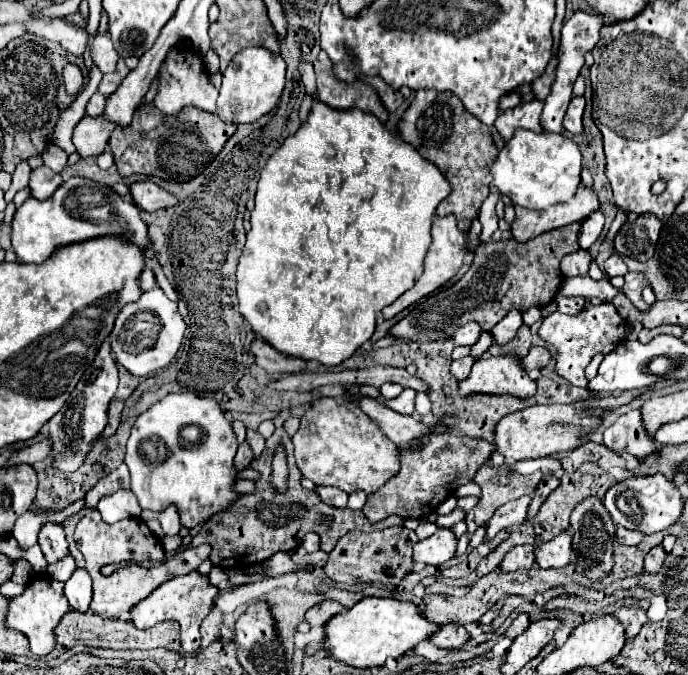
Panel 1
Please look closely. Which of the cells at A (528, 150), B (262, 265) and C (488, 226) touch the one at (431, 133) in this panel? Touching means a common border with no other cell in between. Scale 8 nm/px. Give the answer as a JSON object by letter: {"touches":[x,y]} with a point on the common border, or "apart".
{"A":{"touches":[487,172]},"B":{"touches":[432,163]},"C":{"touches":[481,204]}}

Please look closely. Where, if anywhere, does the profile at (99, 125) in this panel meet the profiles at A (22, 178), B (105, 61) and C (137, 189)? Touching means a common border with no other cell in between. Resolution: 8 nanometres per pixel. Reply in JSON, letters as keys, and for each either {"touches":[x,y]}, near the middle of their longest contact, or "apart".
{"A":"apart","B":"apart","C":"apart"}

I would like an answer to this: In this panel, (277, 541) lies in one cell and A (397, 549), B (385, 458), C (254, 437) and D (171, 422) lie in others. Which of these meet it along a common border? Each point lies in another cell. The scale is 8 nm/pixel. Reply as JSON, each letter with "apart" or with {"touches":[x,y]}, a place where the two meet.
{"A":{"touches":[363,531]},"B":{"touches":[299,470]},"C":{"touches":[263,449]},"D":{"touches":[222,510]}}

